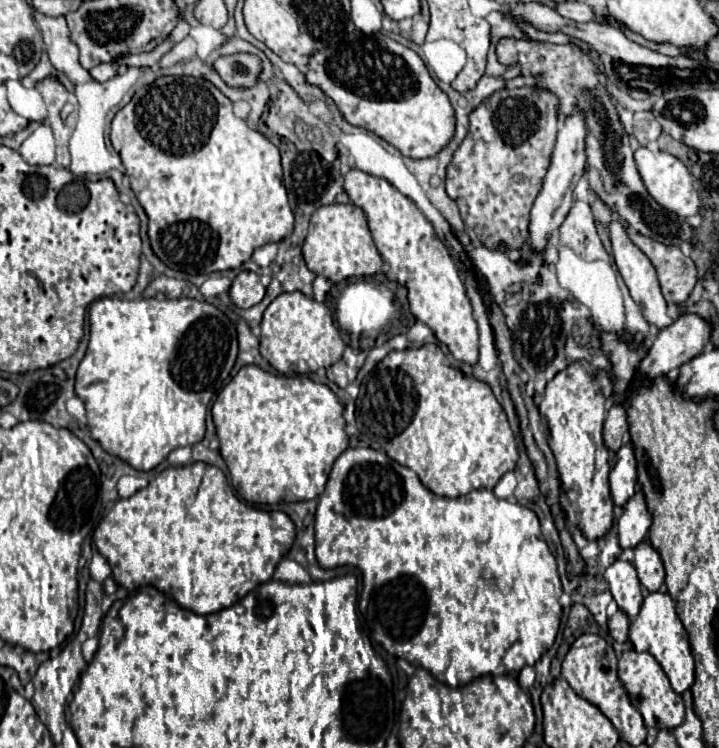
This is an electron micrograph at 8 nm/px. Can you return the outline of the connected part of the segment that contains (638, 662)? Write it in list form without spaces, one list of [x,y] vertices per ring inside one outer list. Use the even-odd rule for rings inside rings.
[[[635,650],[623,652],[619,658],[619,680],[627,690],[631,704],[641,712],[647,726],[655,726],[659,730],[673,730],[683,722],[685,718],[683,698],[673,692],[669,678],[649,652],[635,652]]]

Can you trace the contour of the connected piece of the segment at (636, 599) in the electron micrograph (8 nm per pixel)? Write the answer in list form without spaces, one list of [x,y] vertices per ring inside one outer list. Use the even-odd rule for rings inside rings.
[[[615,560],[605,570],[605,580],[607,584],[611,584],[611,594],[613,600],[619,604],[619,610],[623,610],[629,618],[635,618],[643,604],[643,592],[635,566],[631,562]]]

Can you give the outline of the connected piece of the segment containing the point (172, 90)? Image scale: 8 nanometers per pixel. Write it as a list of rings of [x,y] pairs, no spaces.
[[[161,76],[153,84],[141,86],[133,94],[131,102],[115,114],[115,118],[111,122],[111,142],[113,142],[113,148],[119,152],[119,156],[123,160],[125,176],[129,179],[132,191],[149,216],[151,248],[157,254],[157,258],[173,270],[179,270],[179,272],[185,272],[185,274],[211,274],[211,272],[239,268],[241,264],[245,264],[253,256],[253,252],[259,246],[269,244],[269,242],[281,242],[283,238],[287,238],[293,232],[295,218],[293,218],[293,212],[291,212],[289,202],[287,202],[287,190],[283,186],[283,170],[281,170],[279,148],[273,142],[269,142],[261,132],[249,128],[245,120],[237,118],[233,114],[233,102],[223,92],[219,92],[219,88],[215,88],[211,82],[207,82],[203,78]]]

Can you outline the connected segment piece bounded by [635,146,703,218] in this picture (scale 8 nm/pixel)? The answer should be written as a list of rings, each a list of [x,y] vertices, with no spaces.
[[[639,148],[635,152],[635,162],[637,162],[637,170],[649,190],[649,194],[669,212],[675,212],[681,218],[687,216],[697,216],[703,212],[703,204],[699,198],[699,192],[693,186],[693,178],[691,172],[685,168],[685,164],[681,160],[677,160],[675,156],[667,154],[667,152],[651,152],[647,148]]]

